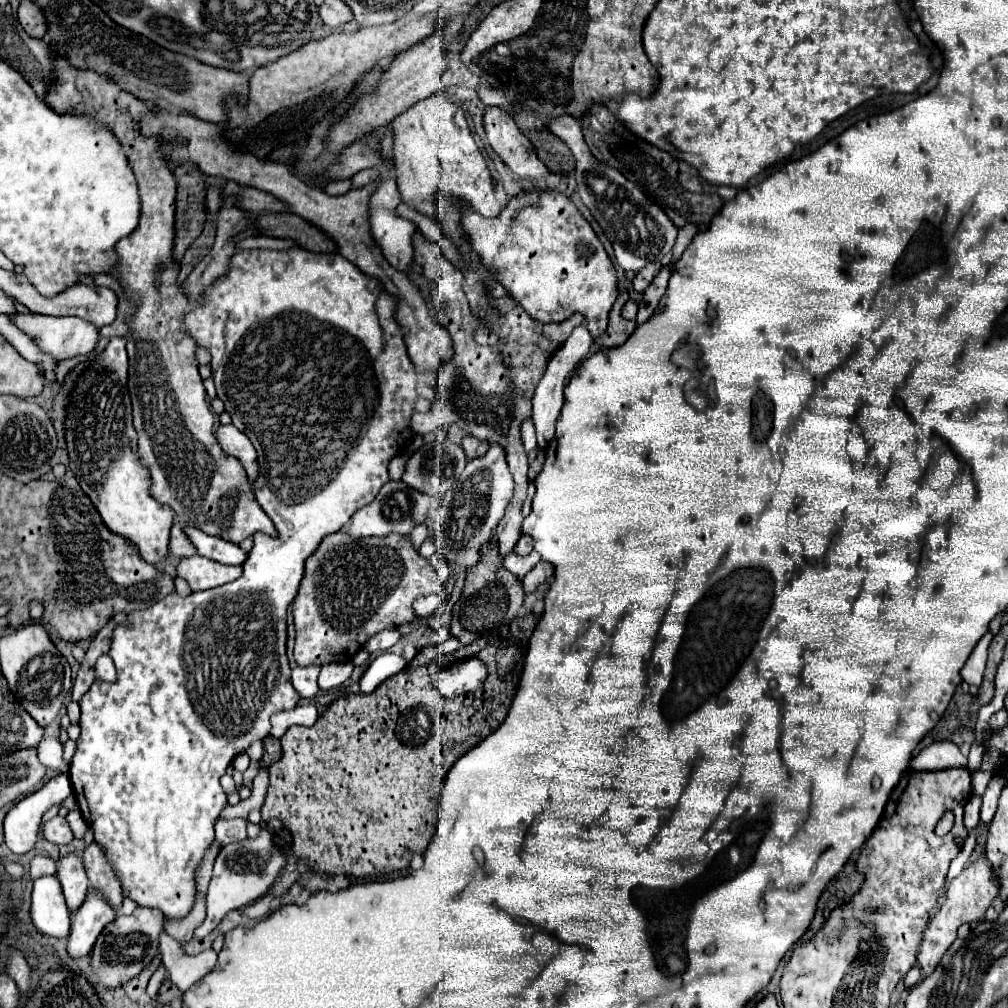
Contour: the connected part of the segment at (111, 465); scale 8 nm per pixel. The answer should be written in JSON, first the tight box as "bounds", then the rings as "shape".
{"bounds":[66,337,174,565],"shape":[[[112,337],[106,351],[78,379],[68,405],[66,443],[70,471],[96,505],[104,525],[140,549],[144,561],[156,565],[168,557],[170,527],[174,511],[150,495],[152,477],[138,455],[138,437],[132,427],[132,405],[128,393],[126,337]]]}

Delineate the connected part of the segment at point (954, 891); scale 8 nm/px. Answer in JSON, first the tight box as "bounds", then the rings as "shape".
{"bounds":[918,855,1000,975],"shape":[[[980,855],[976,861],[966,865],[964,871],[956,879],[950,881],[948,891],[946,891],[946,901],[940,907],[940,911],[932,917],[932,921],[928,923],[928,927],[924,931],[922,945],[918,949],[918,963],[920,963],[924,975],[930,975],[932,967],[936,967],[940,963],[940,955],[944,955],[944,951],[948,951],[948,947],[954,943],[956,929],[962,923],[980,921],[984,917],[986,909],[998,897],[998,889],[1000,889],[1000,881],[998,879],[1000,877],[998,877],[996,869],[992,867],[992,863],[988,863],[986,855]]]}

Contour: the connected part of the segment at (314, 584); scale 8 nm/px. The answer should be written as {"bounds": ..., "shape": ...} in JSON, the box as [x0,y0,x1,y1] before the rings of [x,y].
{"bounds":[292,531,444,665],"shape":[[[344,531],[326,535],[318,545],[318,551],[314,551],[306,559],[306,573],[300,583],[298,595],[292,603],[294,625],[296,625],[296,647],[294,647],[296,663],[324,665],[336,659],[338,663],[350,661],[372,635],[412,621],[414,619],[412,601],[416,597],[428,593],[440,593],[442,589],[444,587],[438,581],[434,567],[430,565],[428,559],[424,559],[418,553],[418,549],[414,549],[410,537],[386,535],[386,537],[352,539]]]}

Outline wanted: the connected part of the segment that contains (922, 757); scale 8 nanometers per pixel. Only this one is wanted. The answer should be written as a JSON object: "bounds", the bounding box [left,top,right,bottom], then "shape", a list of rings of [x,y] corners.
{"bounds":[910,741,966,771],"shape":[[[938,741],[930,747],[922,749],[918,757],[910,761],[910,767],[914,771],[940,771],[950,767],[966,767],[966,757],[960,753],[960,749],[950,741]]]}

